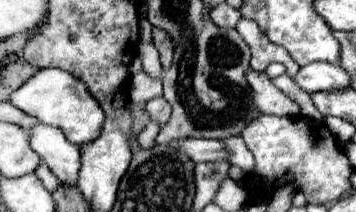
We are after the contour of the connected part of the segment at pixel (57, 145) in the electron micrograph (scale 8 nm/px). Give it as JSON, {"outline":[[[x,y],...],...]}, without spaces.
{"outline":[[[36,124],[30,132],[30,148],[38,152],[40,160],[50,168],[52,174],[58,176],[64,184],[76,184],[80,170],[80,148],[70,144],[62,130]]]}

